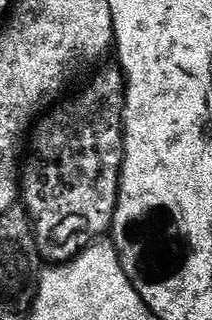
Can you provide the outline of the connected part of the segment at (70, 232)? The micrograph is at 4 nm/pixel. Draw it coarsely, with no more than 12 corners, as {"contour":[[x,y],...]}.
{"contour":[[121,68],[37,122],[20,197],[43,262],[114,224]]}

